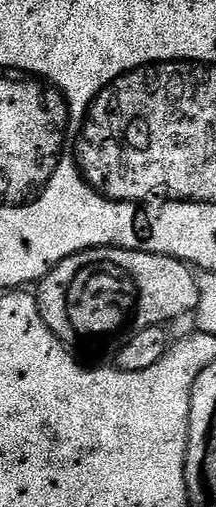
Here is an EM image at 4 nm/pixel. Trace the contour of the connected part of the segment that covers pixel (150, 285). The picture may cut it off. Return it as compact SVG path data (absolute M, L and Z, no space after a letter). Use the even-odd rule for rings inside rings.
M120 248L85 250L64 258L41 279L35 293L42 322L74 352L80 346L112 351L143 328L165 326L184 314L192 315L199 304L197 279L186 263Z

